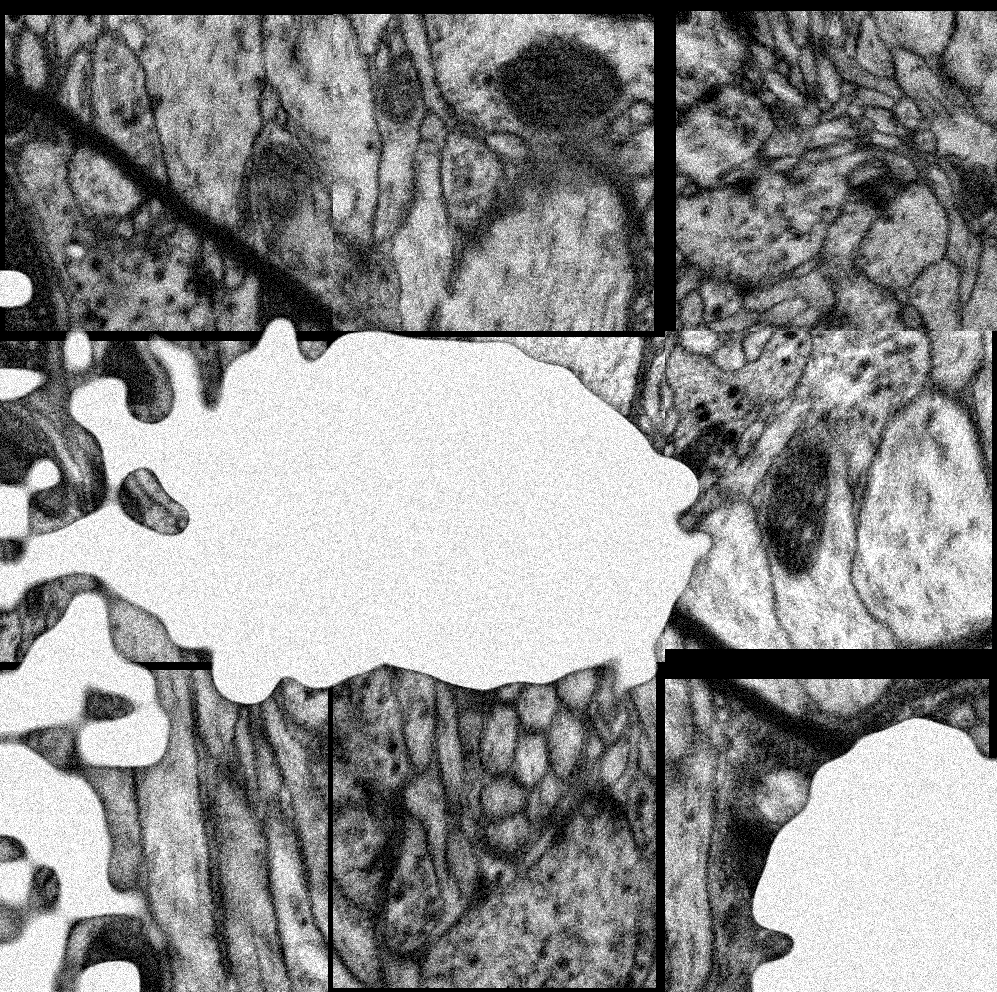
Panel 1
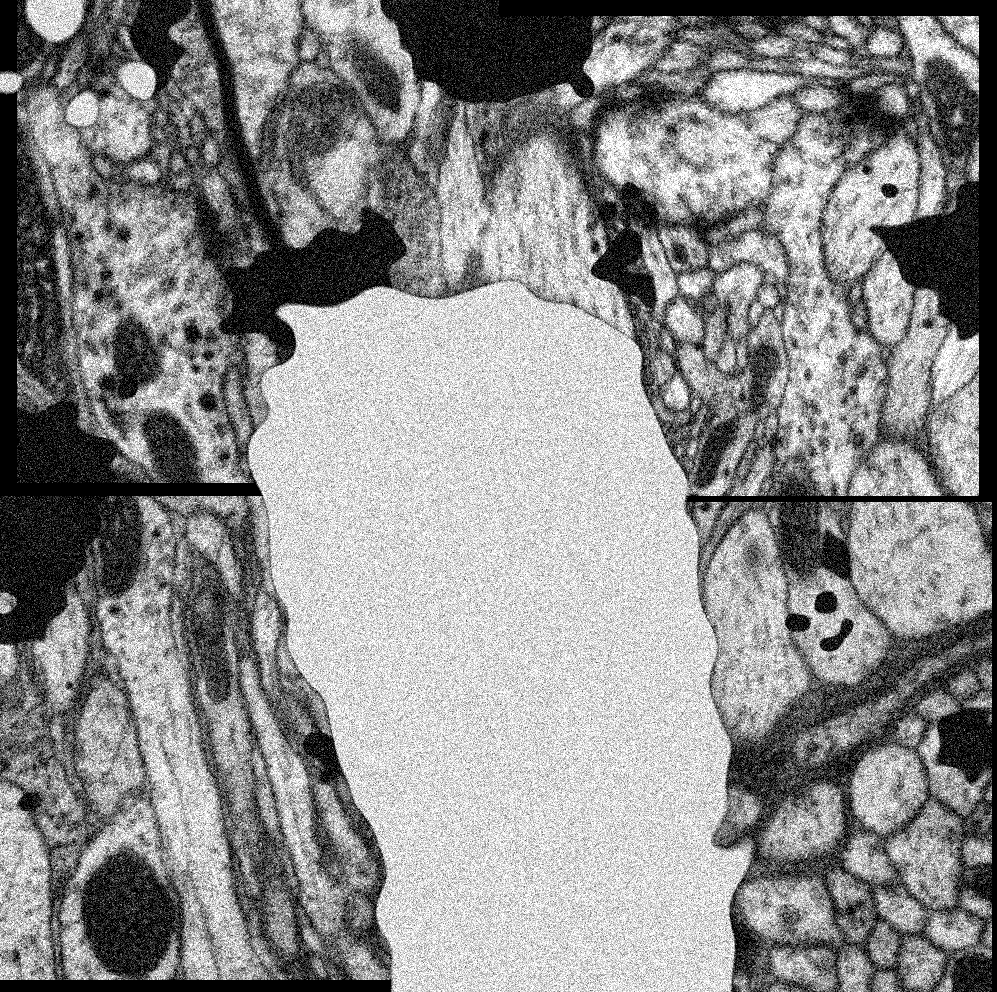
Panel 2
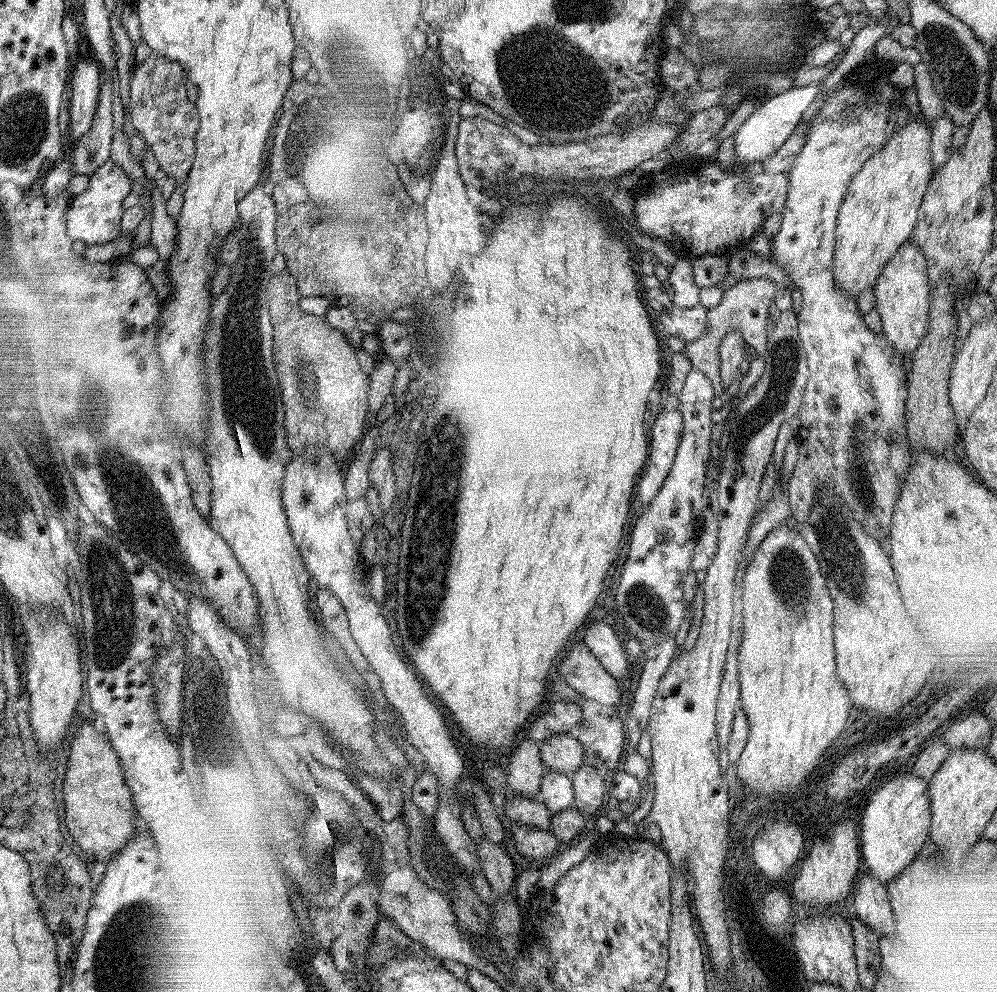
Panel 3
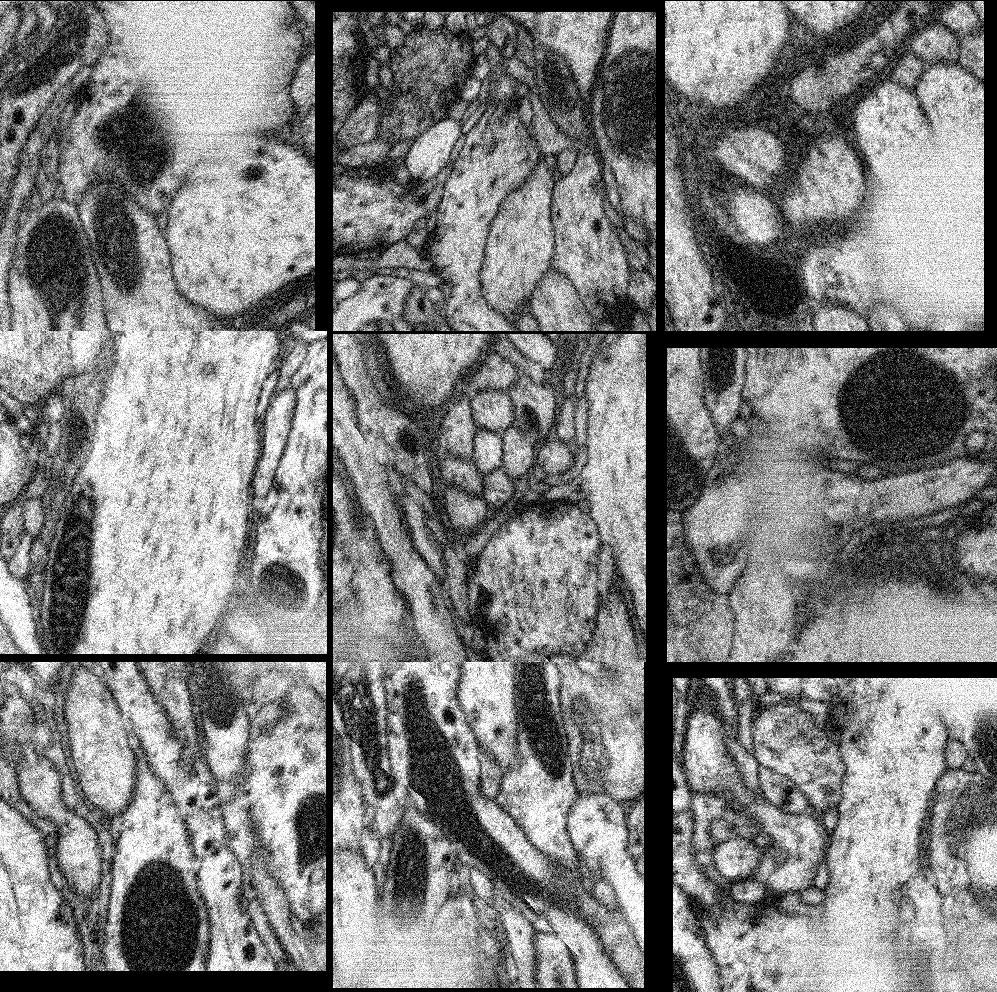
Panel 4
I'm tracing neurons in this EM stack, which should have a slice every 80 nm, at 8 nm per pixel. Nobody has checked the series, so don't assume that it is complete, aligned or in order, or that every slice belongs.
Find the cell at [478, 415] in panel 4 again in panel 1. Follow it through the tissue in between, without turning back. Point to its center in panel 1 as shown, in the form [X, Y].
[539, 704]

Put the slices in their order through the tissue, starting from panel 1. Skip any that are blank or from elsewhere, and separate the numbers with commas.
1, 2, 3, 4

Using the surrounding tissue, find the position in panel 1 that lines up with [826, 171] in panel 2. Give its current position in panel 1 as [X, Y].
[861, 225]

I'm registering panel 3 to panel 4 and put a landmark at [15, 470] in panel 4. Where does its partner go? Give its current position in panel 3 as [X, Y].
[358, 408]

